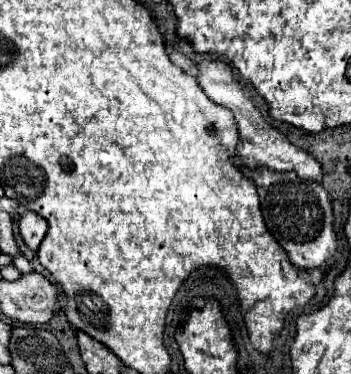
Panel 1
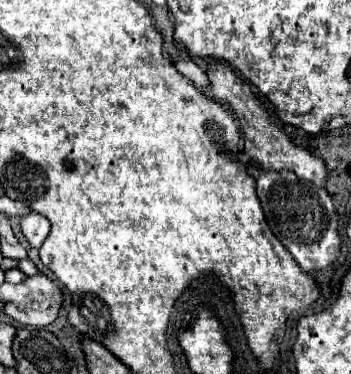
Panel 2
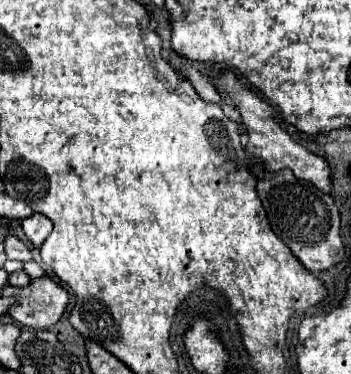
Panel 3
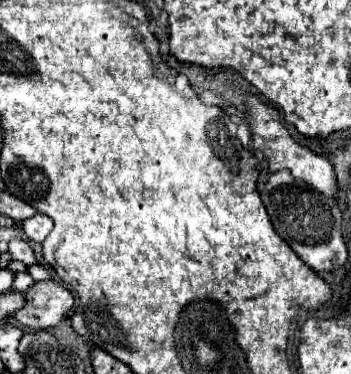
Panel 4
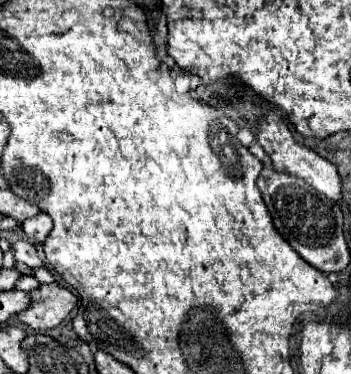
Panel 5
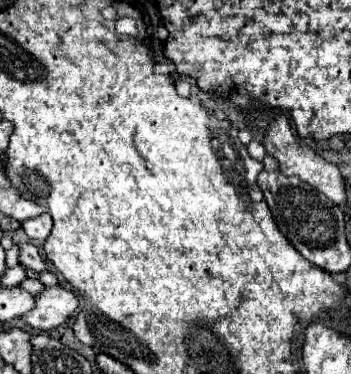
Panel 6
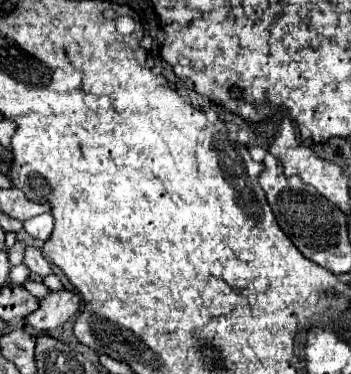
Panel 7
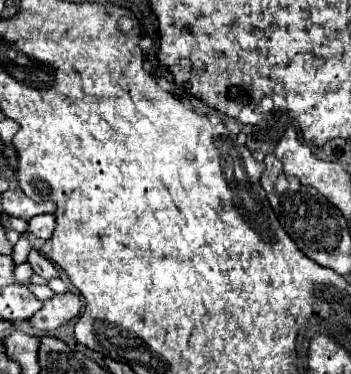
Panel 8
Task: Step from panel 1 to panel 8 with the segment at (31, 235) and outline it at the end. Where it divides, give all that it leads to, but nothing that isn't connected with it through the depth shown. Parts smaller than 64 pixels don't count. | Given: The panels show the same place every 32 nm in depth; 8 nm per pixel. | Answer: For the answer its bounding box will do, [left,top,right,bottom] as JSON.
[28,214,54,240]

